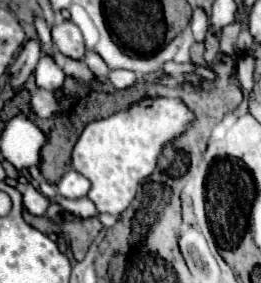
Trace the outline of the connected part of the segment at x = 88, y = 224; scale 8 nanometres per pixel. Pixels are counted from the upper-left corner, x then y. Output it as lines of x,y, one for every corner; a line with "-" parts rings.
25,210
23,211
23,218
33,228
37,228
39,232
55,232
55,234
65,232
65,234
69,234
69,246
71,246
73,258
77,262
81,262
85,258
85,252
91,246
91,240
95,240
97,234
101,232
101,222
97,218
77,220
71,214
65,214
65,218
61,218
61,222
51,222
45,216
37,218
37,216
27,214

